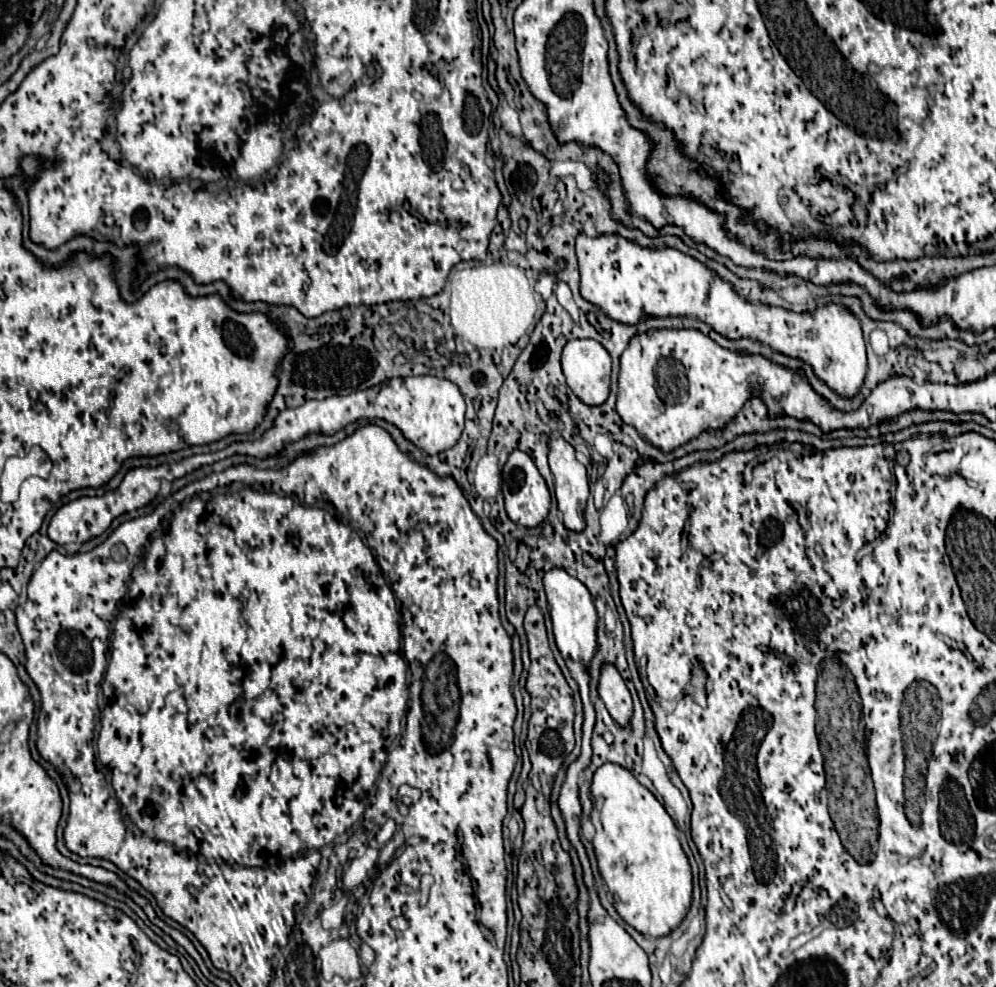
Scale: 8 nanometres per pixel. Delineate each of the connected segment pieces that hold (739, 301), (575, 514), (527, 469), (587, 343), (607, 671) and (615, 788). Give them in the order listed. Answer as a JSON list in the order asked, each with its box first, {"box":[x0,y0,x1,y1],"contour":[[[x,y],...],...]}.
[{"box":[577,233,867,397],"contour":[[[579,233],[577,259],[579,259],[579,271],[581,271],[581,295],[593,305],[597,305],[607,317],[613,317],[615,321],[635,325],[643,315],[655,315],[655,317],[695,315],[729,339],[753,337],[753,339],[759,339],[771,345],[779,353],[787,353],[791,357],[803,359],[805,363],[813,367],[819,379],[823,379],[833,391],[837,391],[843,397],[853,397],[857,389],[861,387],[861,381],[867,369],[865,339],[863,339],[859,319],[845,305],[829,303],[827,307],[817,307],[815,313],[809,311],[809,323],[805,323],[803,313],[795,313],[783,307],[771,307],[761,301],[757,303],[747,301],[745,297],[737,295],[737,289],[733,287],[733,283],[725,281],[713,269],[681,253],[675,247],[667,247],[667,245],[665,247],[643,247],[631,239],[621,237],[619,233],[595,235],[595,237],[589,237],[587,233]]]},{"box":[549,437,589,531],"contour":[[[563,437],[549,441],[549,465],[555,477],[555,497],[563,513],[565,527],[571,531],[585,529],[585,503],[589,497],[589,479],[583,463],[577,461],[575,449]]]},{"box":[501,449,551,527],"contour":[[[515,449],[511,451],[507,463],[503,465],[503,485],[501,485],[503,497],[505,497],[505,509],[507,515],[521,527],[537,527],[549,513],[549,505],[551,505],[551,497],[549,497],[549,489],[545,485],[545,479],[539,475],[533,459]]]},{"box":[561,339,611,405],"contour":[[[571,339],[561,357],[569,389],[587,405],[599,405],[609,395],[611,357],[595,339]]]},{"box":[597,663,633,727],"contour":[[[603,663],[603,667],[601,667],[597,691],[599,691],[599,697],[603,699],[607,711],[611,713],[611,717],[619,725],[625,727],[631,719],[631,713],[633,713],[631,695],[629,695],[629,689],[627,689],[623,677],[619,675],[619,671],[611,663]]]},{"box":[591,761,691,937],"contour":[[[609,761],[603,763],[593,775],[591,803],[591,821],[597,829],[593,837],[593,849],[599,863],[599,873],[609,885],[609,891],[613,893],[613,905],[617,913],[639,933],[649,933],[653,937],[667,935],[681,923],[691,905],[691,867],[677,839],[677,827],[673,819],[655,799],[655,795],[633,777],[633,773]]]}]

